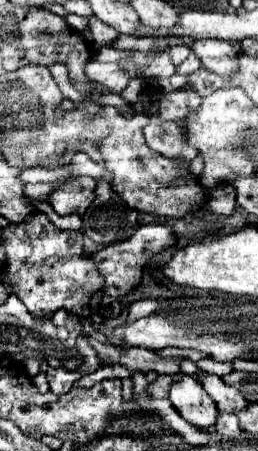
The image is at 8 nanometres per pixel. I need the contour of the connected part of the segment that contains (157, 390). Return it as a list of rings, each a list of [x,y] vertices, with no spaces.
[[[158,376],[158,380],[150,384],[148,392],[152,396],[156,396],[156,398],[166,398],[168,396],[168,388],[172,384],[172,378],[176,378],[176,376]]]

